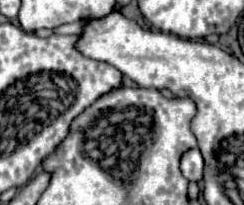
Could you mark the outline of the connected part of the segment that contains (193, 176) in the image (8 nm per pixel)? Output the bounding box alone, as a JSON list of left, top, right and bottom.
[181,149,203,181]

